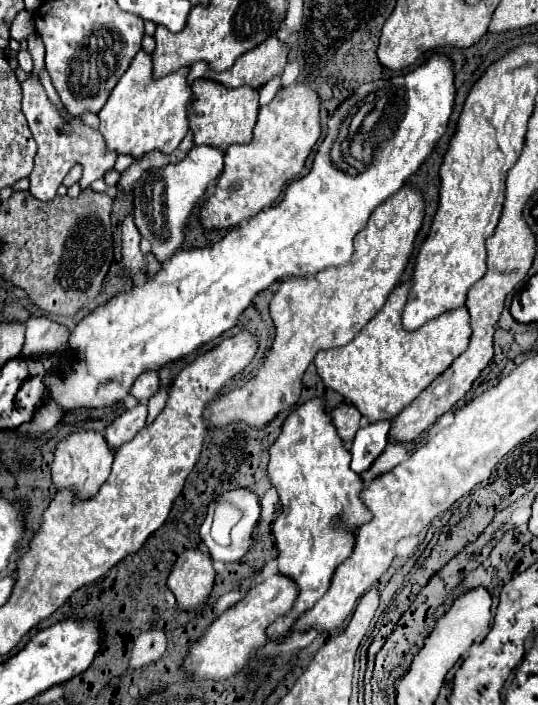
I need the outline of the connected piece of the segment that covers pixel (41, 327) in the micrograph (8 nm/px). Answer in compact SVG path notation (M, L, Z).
M32 316L26 326L26 344L22 348L22 356L26 358L58 352L64 348L64 344L68 344L70 330L58 322L52 322L44 316Z

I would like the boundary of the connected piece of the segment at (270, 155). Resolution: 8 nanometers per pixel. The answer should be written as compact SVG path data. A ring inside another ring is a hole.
M308 84L278 88L274 100L260 108L252 142L226 148L224 170L218 176L214 196L200 210L204 228L230 228L270 208L284 186L300 176L320 134L320 96L316 90Z

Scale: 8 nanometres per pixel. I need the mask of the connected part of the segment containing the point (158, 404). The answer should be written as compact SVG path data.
M160 386L158 388L158 392L148 400L148 422L146 424L150 424L156 416L158 416L158 412L164 408L164 404L166 404L166 396L168 394L168 390L164 388L164 386Z

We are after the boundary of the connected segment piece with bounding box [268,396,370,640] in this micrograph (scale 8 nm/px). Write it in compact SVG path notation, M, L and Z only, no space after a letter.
M318 396L310 398L308 402L296 406L296 410L288 414L288 418L282 424L280 436L274 440L274 444L268 450L268 456L270 456L268 458L268 478L270 478L272 486L278 490L280 502L282 502L282 514L274 522L274 536L276 536L278 552L280 552L278 554L278 572L290 576L300 588L298 600L294 604L296 608L288 616L284 616L282 620L276 620L268 628L268 636L272 636L276 640L276 636L280 638L280 636L284 636L284 632L288 632L288 628L292 626L296 616L310 610L324 596L324 592L330 586L330 578L332 578L336 566L352 552L352 546L354 546L352 530L356 530L356 526L368 522L370 512L360 502L362 478L350 470L350 452L344 448L342 438L338 436L338 430L332 424L330 414L326 412L324 398L318 398Z

